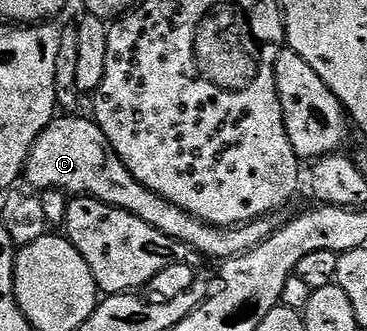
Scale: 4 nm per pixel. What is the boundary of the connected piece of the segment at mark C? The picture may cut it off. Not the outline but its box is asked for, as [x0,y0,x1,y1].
[24,115,283,259]

